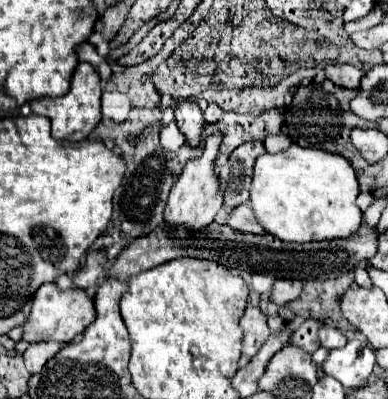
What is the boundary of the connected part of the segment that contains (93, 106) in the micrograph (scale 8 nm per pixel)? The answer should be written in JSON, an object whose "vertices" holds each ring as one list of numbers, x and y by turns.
{"vertices":[[78,63,74,77,72,77,70,91,66,95,34,99,34,101,30,101,30,107,38,115,48,115,48,119,52,121,54,139,76,143,76,141,84,141,92,133,92,129,98,125,98,121,102,119,100,95,102,95,102,85,100,85,100,77,98,77,96,69,90,63]]}

